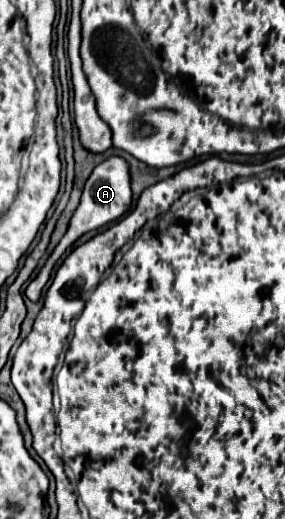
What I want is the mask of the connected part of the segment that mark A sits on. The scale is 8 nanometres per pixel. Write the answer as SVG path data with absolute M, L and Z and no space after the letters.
M109 157L105 159L103 163L99 163L93 173L89 175L87 183L85 183L85 189L83 189L83 195L81 195L81 201L79 201L79 207L75 209L71 221L69 221L69 227L67 227L67 233L63 235L63 239L59 241L59 245L53 249L51 257L45 261L45 265L41 267L41 271L37 273L37 277L27 285L25 289L25 295L31 299L31 301L37 301L41 297L41 289L45 287L45 283L49 281L51 277L51 271L57 263L57 259L65 253L65 249L69 245L73 245L81 235L89 233L89 231L95 231L115 219L119 219L131 205L131 187L129 187L129 167L127 163L121 159L121 157Z

